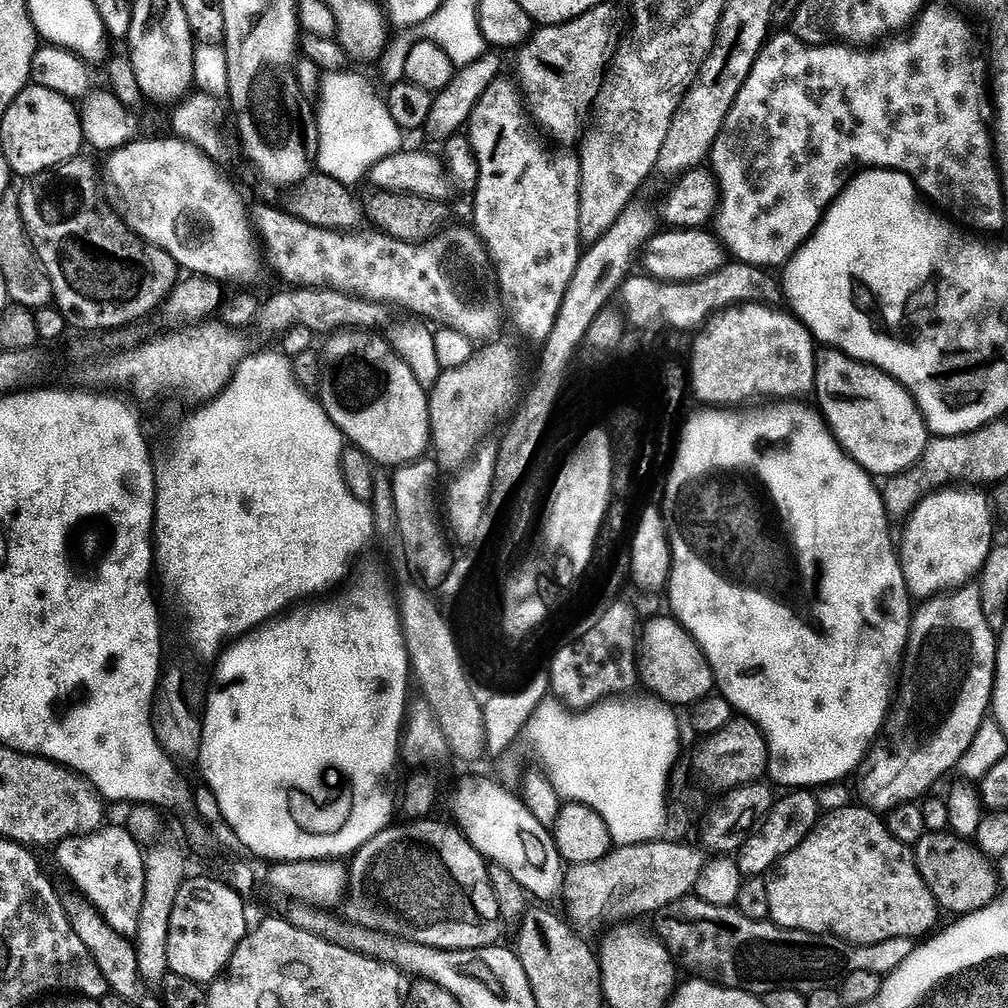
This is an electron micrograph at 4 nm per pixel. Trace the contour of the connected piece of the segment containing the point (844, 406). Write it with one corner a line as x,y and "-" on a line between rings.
824,350
819,353
816,362
816,386
814,389
815,403
828,427
832,429
840,447
861,464
865,472
873,477
891,478
913,468
922,454
928,448
930,433
928,423
924,421
924,415
920,413
916,400
898,383
892,376
886,375
881,368
872,364
863,364
861,360
855,360
839,350

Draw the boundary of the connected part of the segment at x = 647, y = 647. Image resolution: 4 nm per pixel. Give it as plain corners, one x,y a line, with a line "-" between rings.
668,614
650,621
645,628
643,625
642,655
638,663
643,681
652,686
663,703
677,709
688,707
691,709
693,706
703,704
713,695
716,688
716,676
706,654
700,649
696,639
682,627
679,620

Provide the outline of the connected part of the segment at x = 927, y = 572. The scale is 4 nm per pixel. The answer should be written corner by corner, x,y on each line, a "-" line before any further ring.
945,487
920,500
903,523
898,555
908,592
914,598
916,588
937,588
941,593
952,585
971,581
968,579
981,571
995,545
993,501
991,504
978,488
956,487

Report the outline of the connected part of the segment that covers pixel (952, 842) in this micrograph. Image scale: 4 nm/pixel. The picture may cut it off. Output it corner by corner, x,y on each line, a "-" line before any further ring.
952,831
925,832
914,846
916,865
937,905
948,912
967,914
991,904
998,895
993,861
980,853
969,839
956,836

